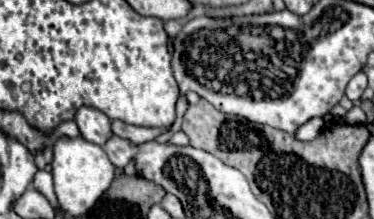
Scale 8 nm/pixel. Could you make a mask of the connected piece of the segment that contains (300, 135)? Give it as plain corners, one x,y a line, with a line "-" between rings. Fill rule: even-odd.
312,118
304,126
300,126
300,130
296,130
294,138
296,140
314,140
320,134
322,128
324,128
324,120
322,118

